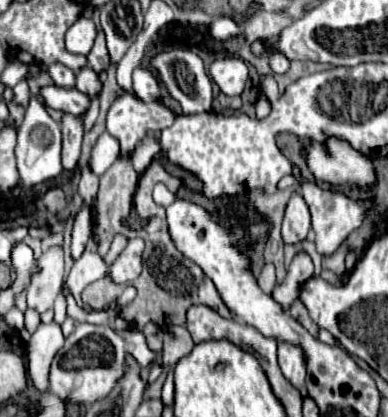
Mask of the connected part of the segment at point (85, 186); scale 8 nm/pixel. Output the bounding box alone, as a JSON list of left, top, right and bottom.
[78,163,100,205]

